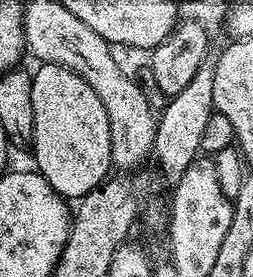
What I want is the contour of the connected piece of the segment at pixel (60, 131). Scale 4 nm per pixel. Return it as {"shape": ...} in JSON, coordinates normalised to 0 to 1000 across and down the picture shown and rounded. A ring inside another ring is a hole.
{"shape":[[[154,231],[146,245],[126,264],[126,556],[150,592],[138,599],[241,711],[304,718],[399,668],[439,621],[427,401],[411,401],[379,329],[316,271],[233,235]]]}

